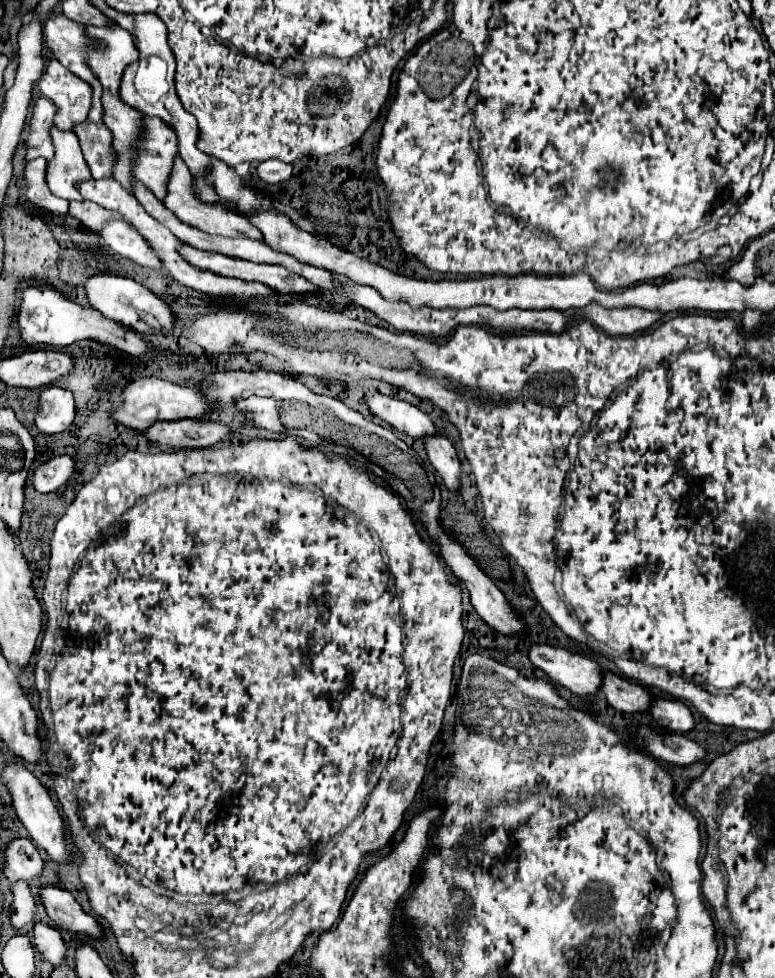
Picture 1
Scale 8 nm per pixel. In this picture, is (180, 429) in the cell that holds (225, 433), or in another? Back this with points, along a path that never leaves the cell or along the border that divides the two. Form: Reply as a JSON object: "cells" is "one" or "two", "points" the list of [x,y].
{"cells":"one","points":[[213,437],[190,442]]}

